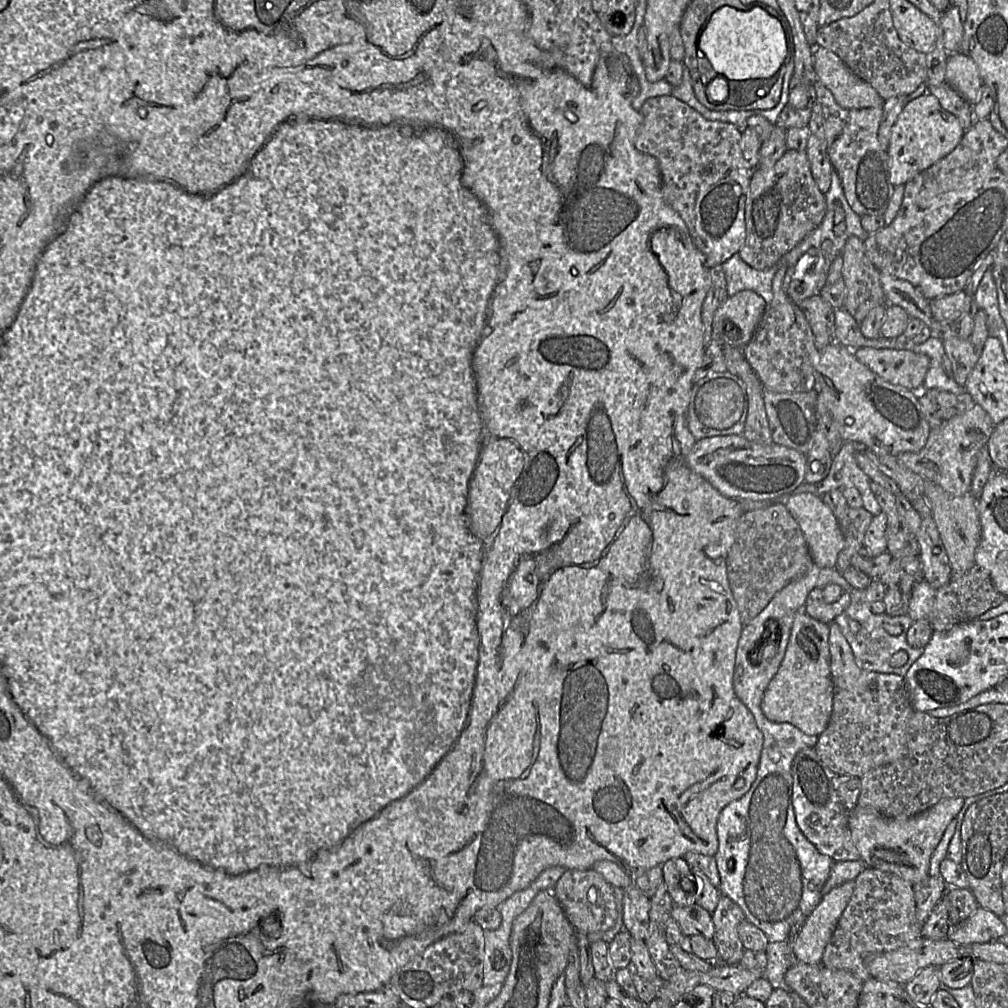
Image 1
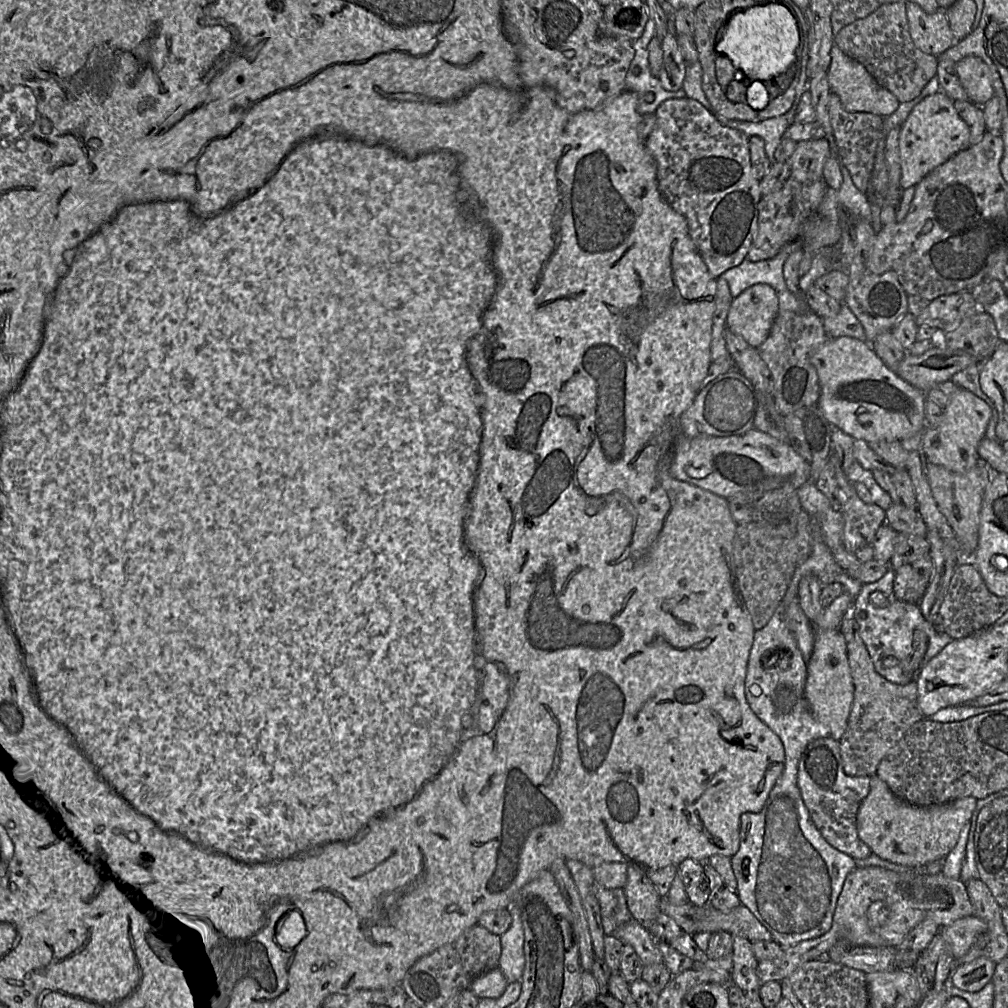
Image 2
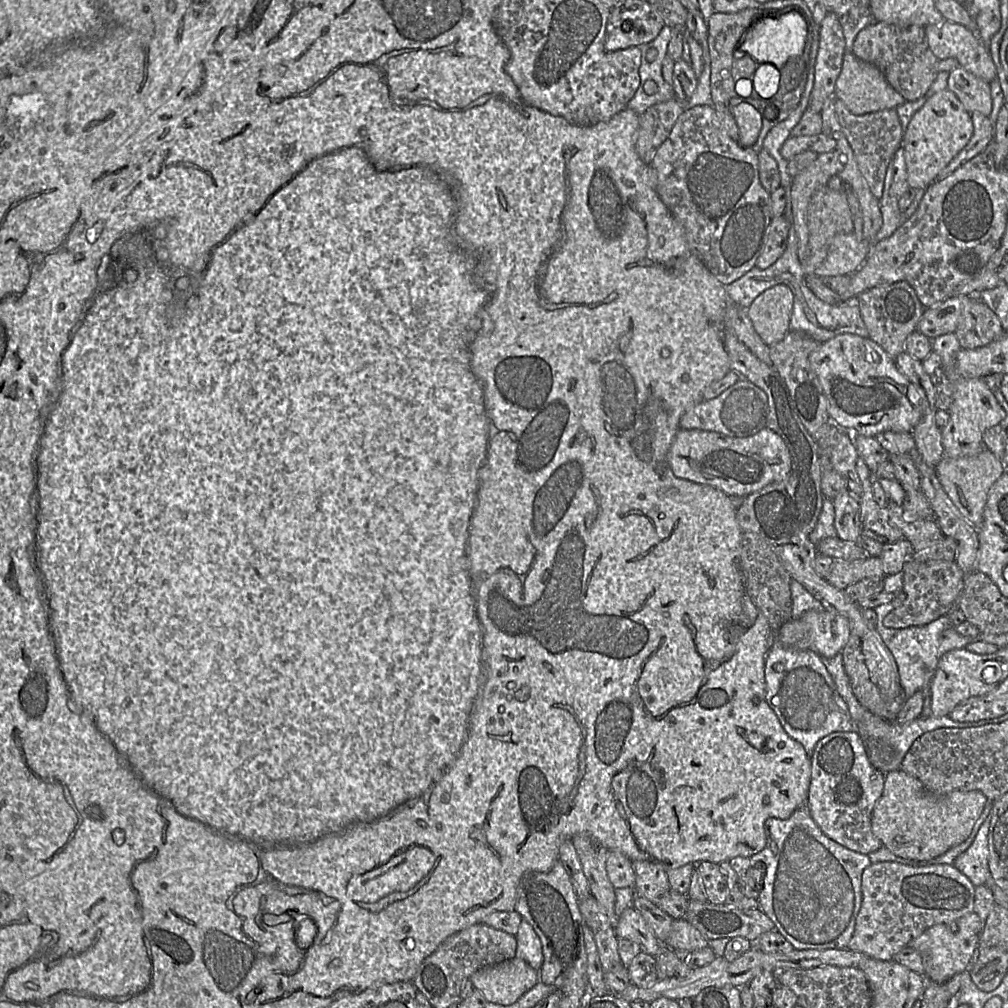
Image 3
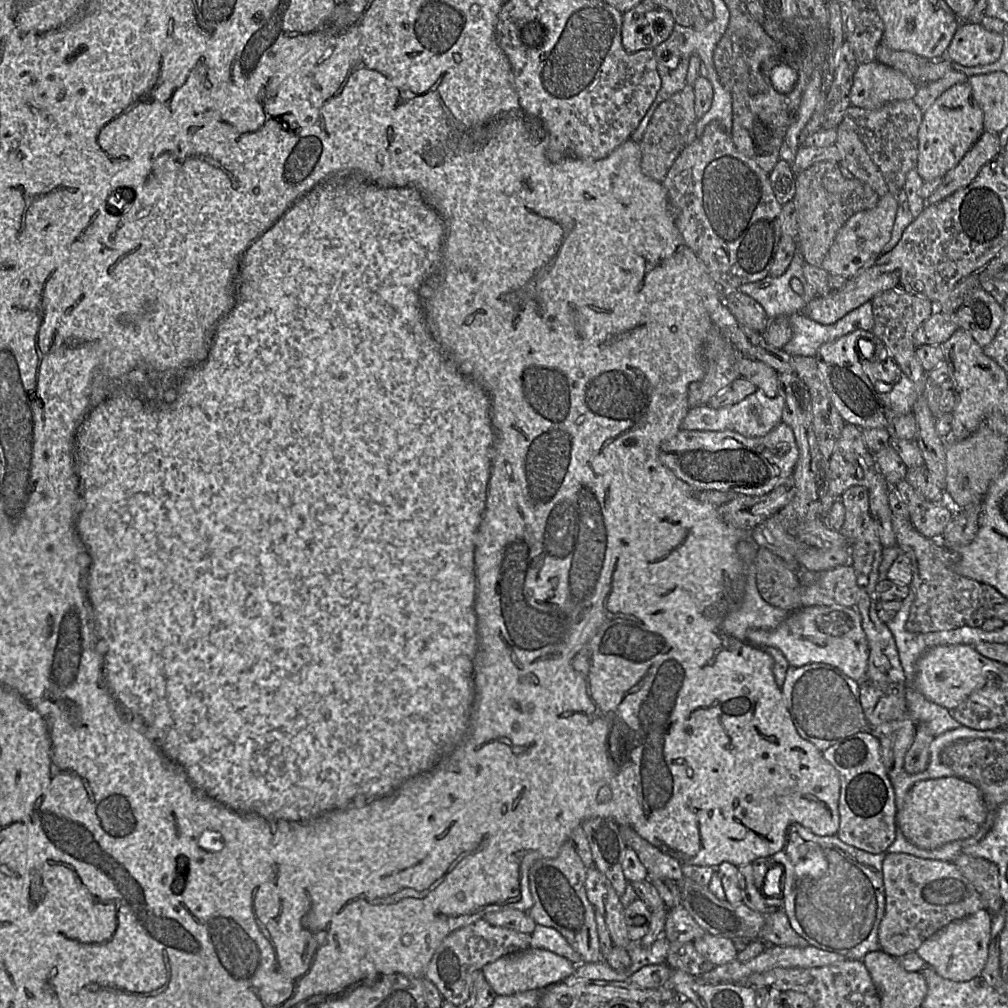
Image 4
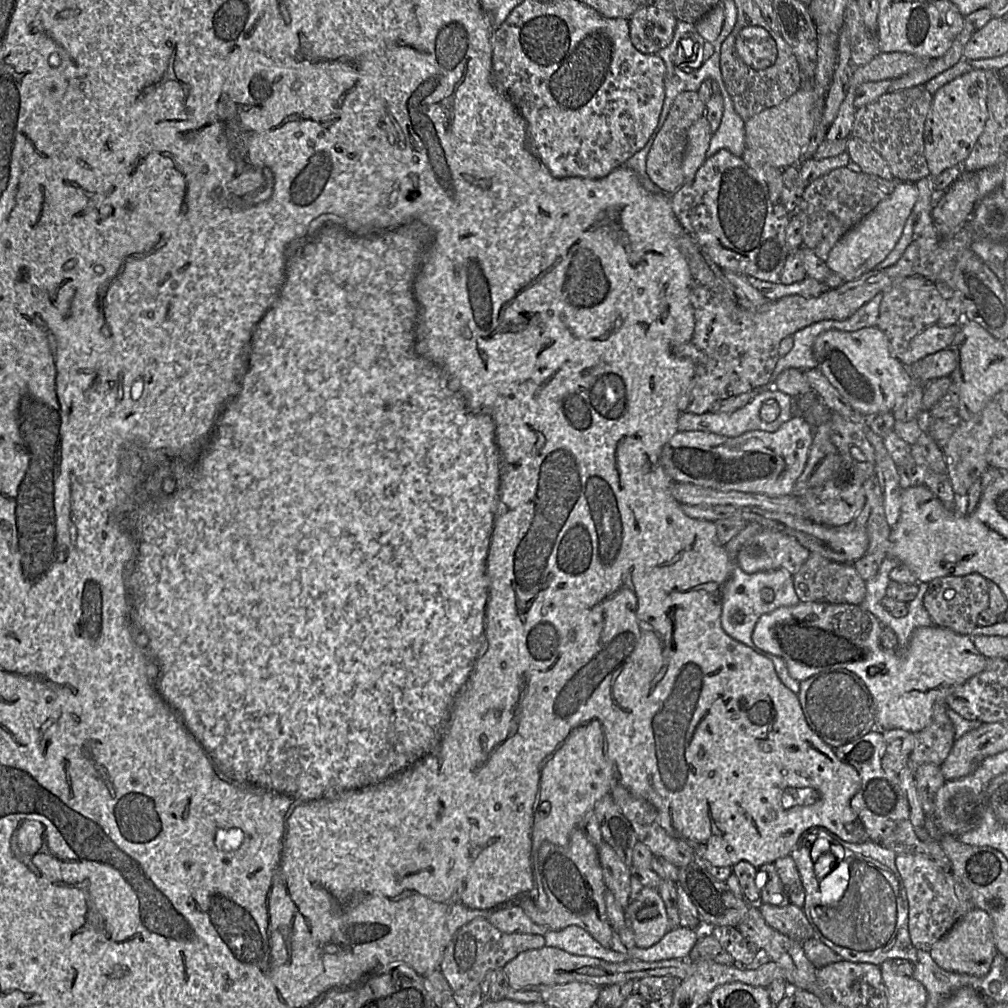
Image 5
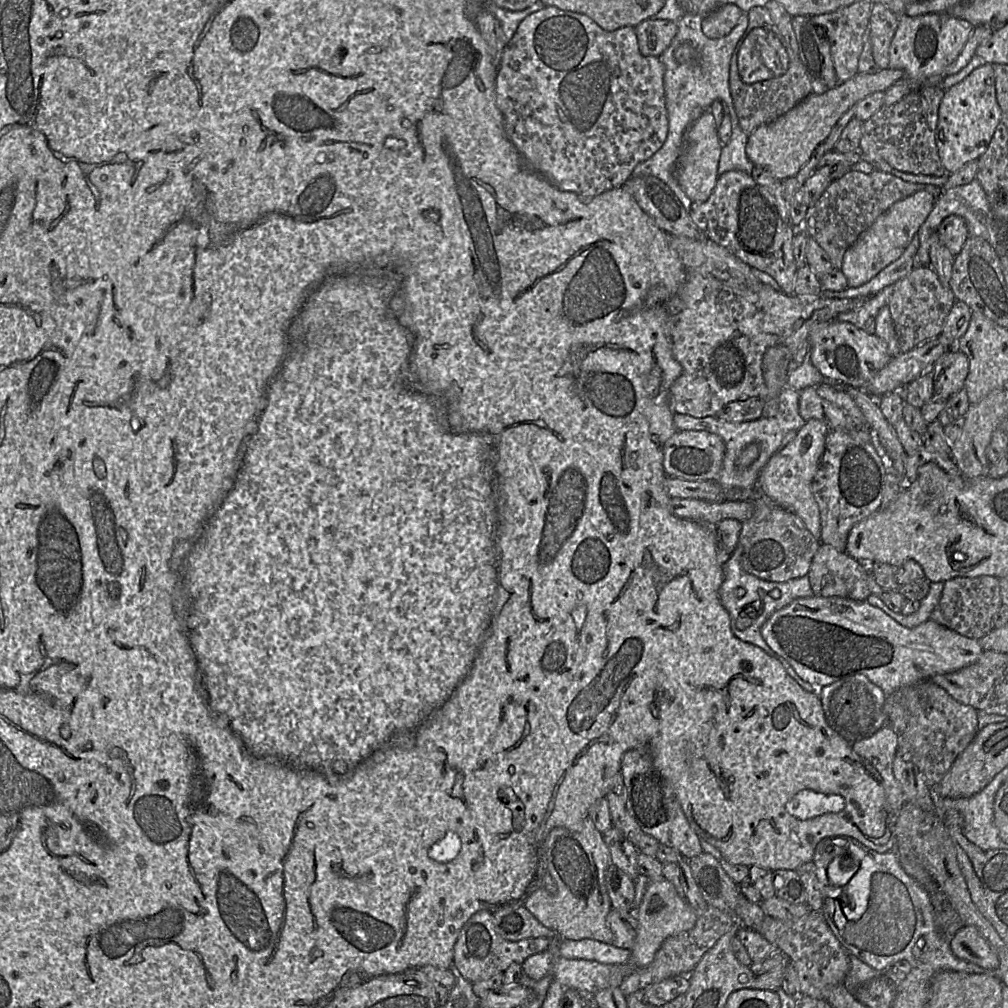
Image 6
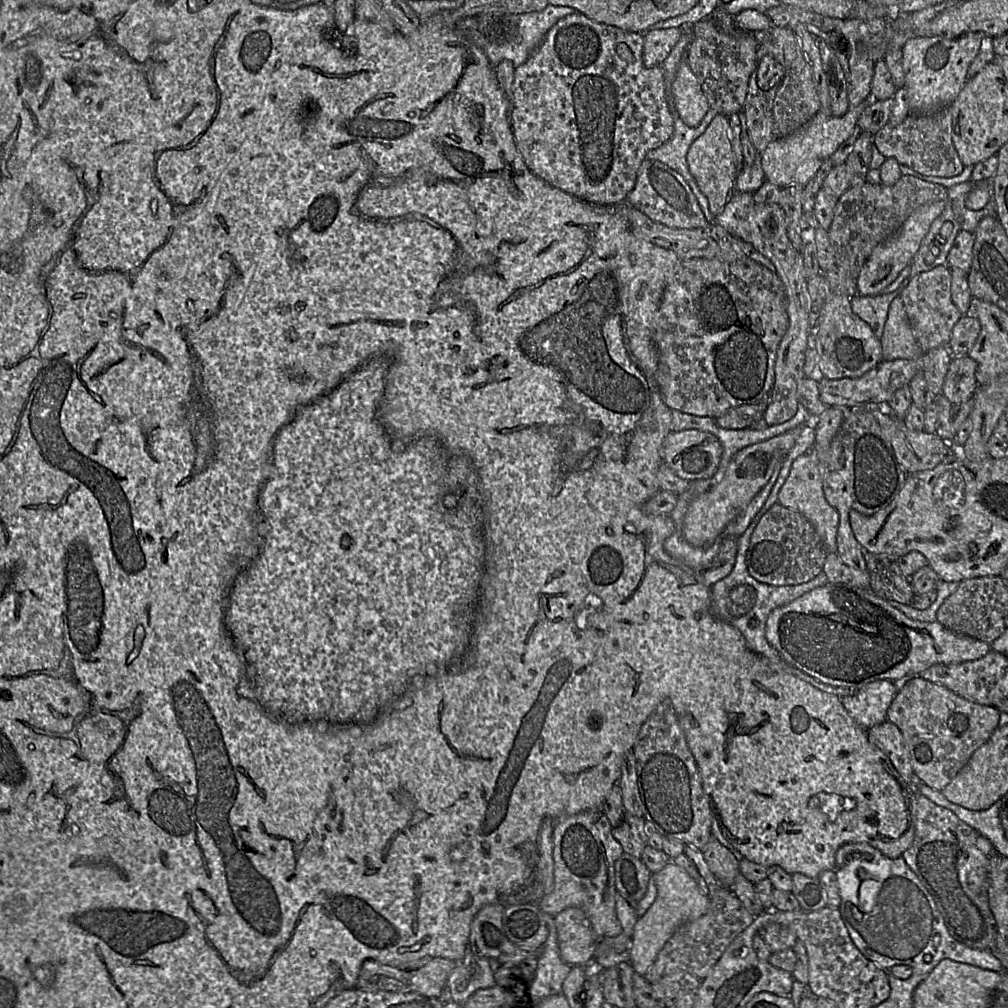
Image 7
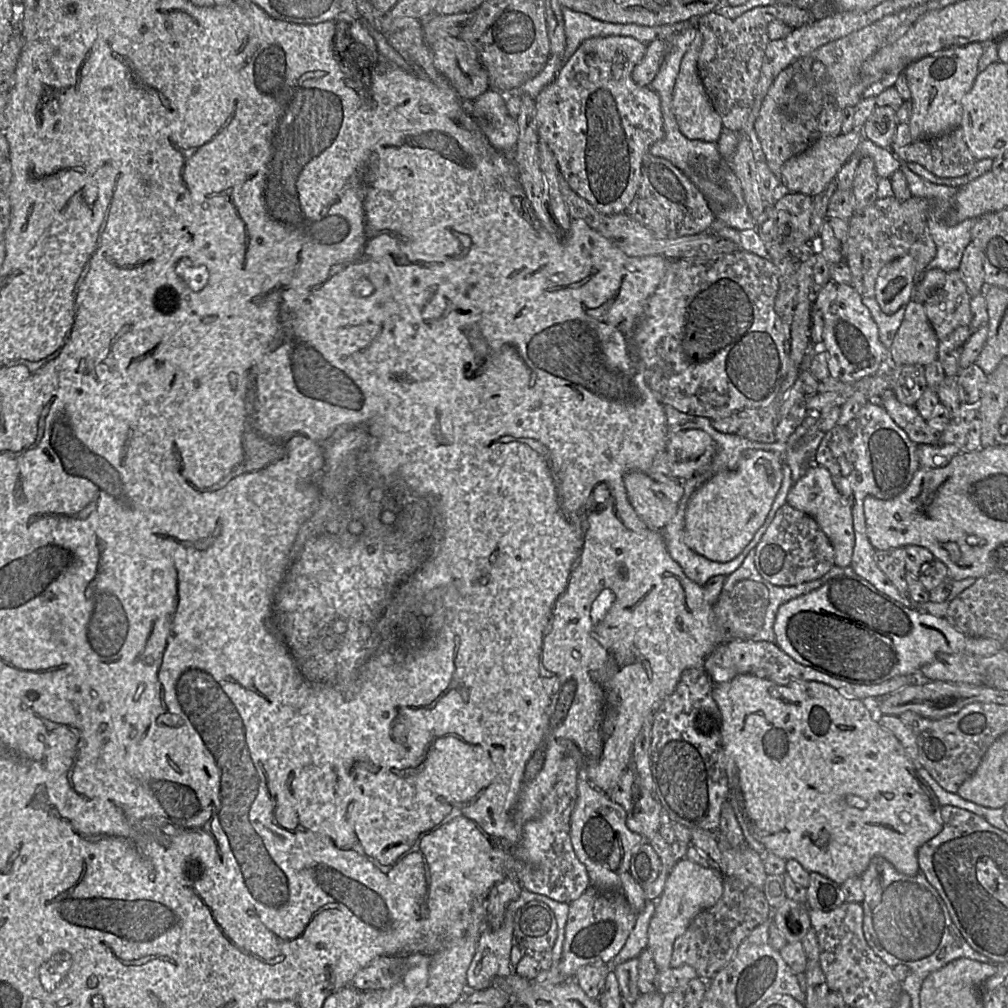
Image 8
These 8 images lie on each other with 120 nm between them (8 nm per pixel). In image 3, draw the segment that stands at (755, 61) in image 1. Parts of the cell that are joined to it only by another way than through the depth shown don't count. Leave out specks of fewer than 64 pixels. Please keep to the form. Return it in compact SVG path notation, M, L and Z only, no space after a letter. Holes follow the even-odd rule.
M797 12L786 13L778 18L766 18L753 22L746 31L738 50L751 56L759 64L770 63L780 72L782 65L791 57L799 55L808 37L807 23Z

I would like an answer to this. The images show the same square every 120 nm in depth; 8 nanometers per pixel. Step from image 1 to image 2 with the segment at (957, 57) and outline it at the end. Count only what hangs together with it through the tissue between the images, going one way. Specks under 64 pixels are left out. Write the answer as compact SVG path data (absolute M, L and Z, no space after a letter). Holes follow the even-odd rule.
M967 56L956 62L955 66L969 101L977 106L983 106L995 96L990 67L982 58Z

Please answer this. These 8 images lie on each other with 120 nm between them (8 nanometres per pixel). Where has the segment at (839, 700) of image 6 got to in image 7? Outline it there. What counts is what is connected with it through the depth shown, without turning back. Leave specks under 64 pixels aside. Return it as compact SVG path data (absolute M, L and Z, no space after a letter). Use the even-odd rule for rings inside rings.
M890 680L874 681L841 697L841 702L853 720L869 730L887 720L887 711L898 687Z

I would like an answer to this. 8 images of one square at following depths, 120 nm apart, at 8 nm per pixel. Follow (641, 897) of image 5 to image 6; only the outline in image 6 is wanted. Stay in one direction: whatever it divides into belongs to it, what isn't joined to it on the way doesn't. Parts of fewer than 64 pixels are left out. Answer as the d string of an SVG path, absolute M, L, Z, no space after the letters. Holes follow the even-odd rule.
M663 876L649 881L642 902L635 910L634 916L638 923L638 932L630 951L631 964L637 969L649 966L667 938L690 930L699 917L685 897L680 896L674 886Z

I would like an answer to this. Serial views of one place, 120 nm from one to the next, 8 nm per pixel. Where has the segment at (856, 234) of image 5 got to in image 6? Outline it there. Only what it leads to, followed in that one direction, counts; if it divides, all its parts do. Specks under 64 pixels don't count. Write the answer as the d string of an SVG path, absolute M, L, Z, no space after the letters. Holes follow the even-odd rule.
M926 190L918 191L894 203L859 236L844 254L841 266L849 287L860 287L866 284L902 255L932 212L936 199L936 196Z

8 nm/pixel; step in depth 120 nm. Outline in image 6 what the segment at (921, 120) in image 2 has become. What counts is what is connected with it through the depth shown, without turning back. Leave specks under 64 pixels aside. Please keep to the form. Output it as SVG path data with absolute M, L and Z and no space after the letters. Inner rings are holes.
M985 63L975 68L962 81L945 90L938 111L935 141L941 163L948 174L957 172L985 153L1000 118L992 64Z

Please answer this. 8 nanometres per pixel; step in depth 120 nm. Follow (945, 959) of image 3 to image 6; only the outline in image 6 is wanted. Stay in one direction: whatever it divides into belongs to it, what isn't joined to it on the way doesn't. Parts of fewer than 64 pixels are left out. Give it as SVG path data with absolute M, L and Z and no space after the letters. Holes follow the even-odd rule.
M964 925L950 939L953 954L988 970L996 970L999 960L985 938L974 926Z

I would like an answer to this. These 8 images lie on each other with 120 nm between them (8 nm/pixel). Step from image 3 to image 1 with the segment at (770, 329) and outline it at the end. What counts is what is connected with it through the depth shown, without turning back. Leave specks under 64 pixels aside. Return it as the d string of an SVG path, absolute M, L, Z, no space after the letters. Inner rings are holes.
M743 290L729 296L716 310L713 320L713 339L723 341L725 346L744 348L752 339L767 306L766 301L751 290Z

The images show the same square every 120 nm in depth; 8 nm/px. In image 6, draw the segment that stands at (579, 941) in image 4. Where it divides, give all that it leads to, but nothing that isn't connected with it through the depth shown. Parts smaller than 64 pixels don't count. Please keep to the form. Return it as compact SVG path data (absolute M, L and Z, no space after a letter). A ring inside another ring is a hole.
M587 817L575 829L563 827L553 829L541 846L541 856L546 862L547 871L553 886L545 888L536 886L523 899L524 907L545 927L549 928L561 939L582 940L592 939L611 944L613 933L608 923L608 914L611 910L611 900L606 886L606 870L611 865L611 854L603 840L603 835Z

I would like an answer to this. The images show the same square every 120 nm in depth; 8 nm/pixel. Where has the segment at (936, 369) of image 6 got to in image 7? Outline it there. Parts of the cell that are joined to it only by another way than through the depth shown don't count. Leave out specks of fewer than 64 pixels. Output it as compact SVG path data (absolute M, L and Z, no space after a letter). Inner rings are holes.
M969 355L953 357L950 362L949 369L944 380L941 393L952 404L962 403L970 398L973 399L973 394L975 393L978 387L978 383L975 377L976 370L977 370L977 363Z

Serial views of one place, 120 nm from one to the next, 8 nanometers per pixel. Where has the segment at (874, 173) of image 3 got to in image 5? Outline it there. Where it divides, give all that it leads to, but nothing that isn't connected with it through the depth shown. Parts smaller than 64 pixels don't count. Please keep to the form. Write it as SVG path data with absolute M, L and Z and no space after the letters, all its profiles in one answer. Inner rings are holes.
M924 86L888 92L875 102L856 109L851 136L874 148L887 162L897 182L916 183L930 178L924 147L924 126L934 96Z

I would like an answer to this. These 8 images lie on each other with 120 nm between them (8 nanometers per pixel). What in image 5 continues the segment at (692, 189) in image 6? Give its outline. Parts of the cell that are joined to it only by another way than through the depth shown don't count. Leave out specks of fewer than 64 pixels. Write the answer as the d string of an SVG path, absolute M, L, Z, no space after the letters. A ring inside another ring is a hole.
M705 116L700 117L688 130L687 145L683 159L685 182L692 181L707 158L712 130Z

